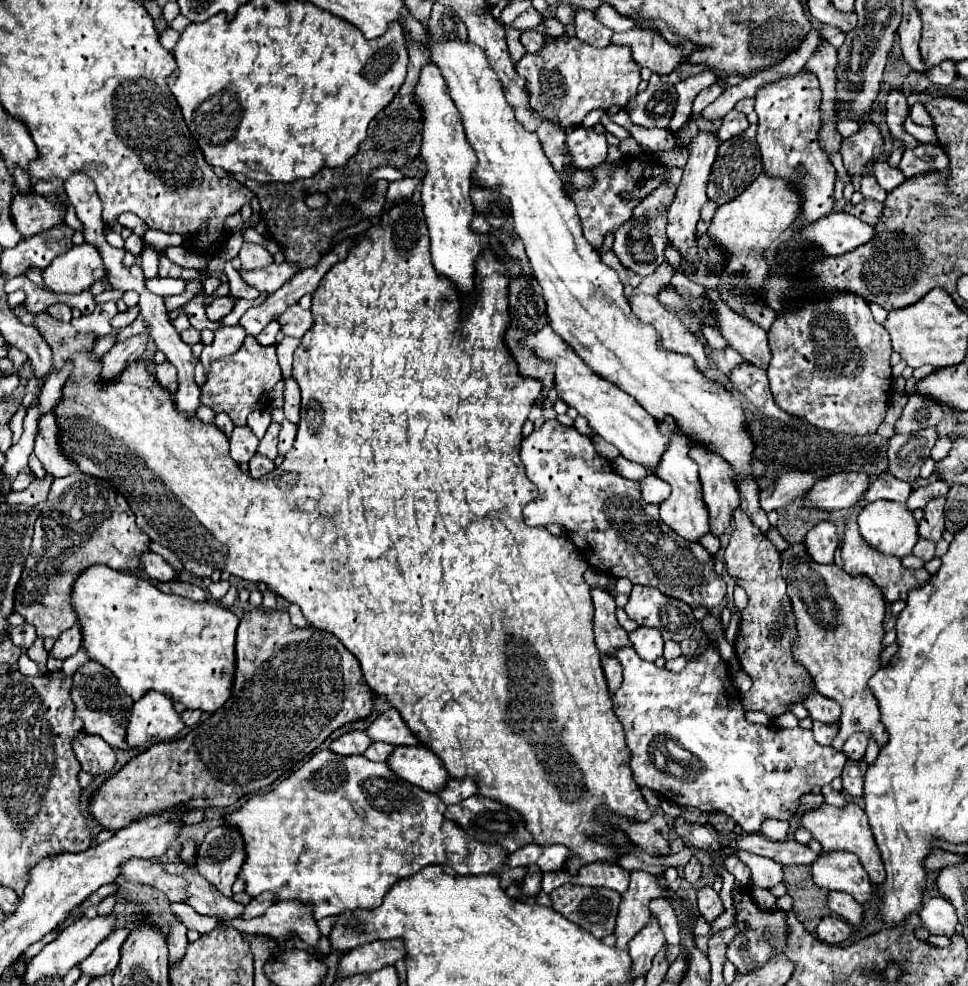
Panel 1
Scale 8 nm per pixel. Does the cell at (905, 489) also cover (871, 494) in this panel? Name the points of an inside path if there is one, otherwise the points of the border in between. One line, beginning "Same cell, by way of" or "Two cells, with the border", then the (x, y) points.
Same cell, by way of (888, 494)

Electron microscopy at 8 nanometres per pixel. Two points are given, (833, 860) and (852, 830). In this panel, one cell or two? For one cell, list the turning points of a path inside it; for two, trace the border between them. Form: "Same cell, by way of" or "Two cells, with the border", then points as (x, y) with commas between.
Two cells, with the border (823, 850), (847, 851), (850, 853), (855, 853), (859, 861), (861, 862), (861, 865), (863, 865), (866, 873), (870, 876), (871, 882), (873, 884)

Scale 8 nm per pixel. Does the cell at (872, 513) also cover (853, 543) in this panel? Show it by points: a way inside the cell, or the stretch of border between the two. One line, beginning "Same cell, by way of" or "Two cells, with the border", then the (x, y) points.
Two cells, with the border (857, 517), (860, 535), (862, 535), (864, 541), (870, 547), (873, 547), (876, 551), (881, 551), (883, 554), (901, 558)

